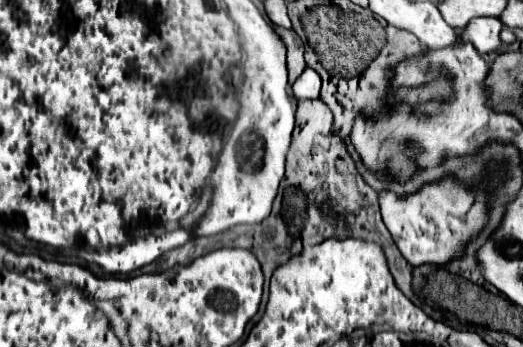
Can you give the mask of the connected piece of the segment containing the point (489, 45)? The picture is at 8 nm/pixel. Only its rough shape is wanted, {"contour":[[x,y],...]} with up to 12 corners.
{"contour":[[476,17],[462,27],[460,41],[472,43],[480,53],[496,49],[502,23]]}

